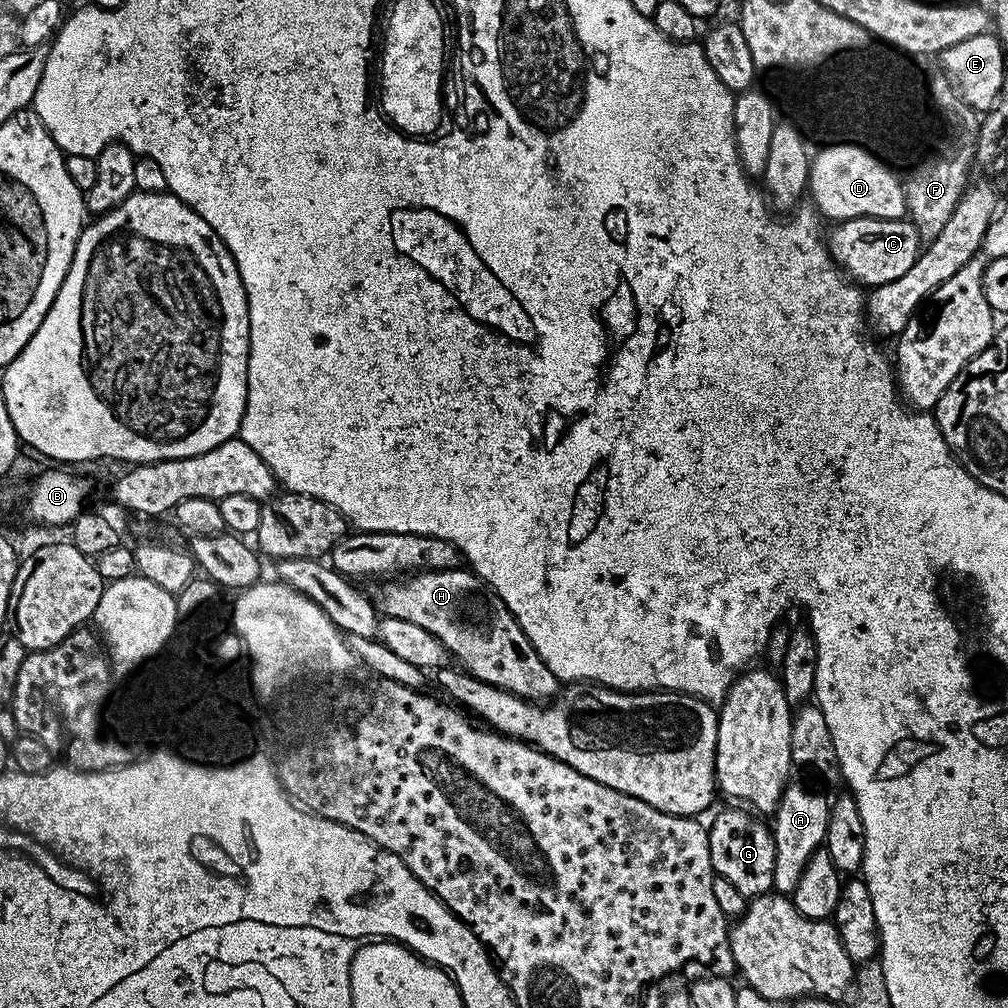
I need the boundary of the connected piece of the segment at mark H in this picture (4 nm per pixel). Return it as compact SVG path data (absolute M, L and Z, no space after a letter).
M420 570L408 574L401 584L386 585L383 611L389 616L414 622L414 626L422 626L422 630L440 640L445 653L451 659L453 656L463 671L483 684L492 684L529 702L544 702L555 697L561 691L561 681L525 638L519 624L508 614L504 614L499 624L472 589L478 584L477 577L471 571L460 571Z

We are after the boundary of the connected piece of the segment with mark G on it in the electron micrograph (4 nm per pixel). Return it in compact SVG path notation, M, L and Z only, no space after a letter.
M740 806L728 807L732 808L718 813L713 818L712 824L707 825L713 873L726 878L726 882L730 882L730 886L734 886L734 890L738 890L738 894L746 898L764 896L773 891L774 838L772 829L765 821L764 824L760 821L763 819L759 815Z

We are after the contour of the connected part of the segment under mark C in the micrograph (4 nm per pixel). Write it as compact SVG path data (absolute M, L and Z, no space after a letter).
M863 216L837 223L833 228L836 229L826 236L829 256L857 285L868 284L869 289L894 282L894 278L902 278L902 274L914 266L922 251L918 230L908 218L883 220Z

